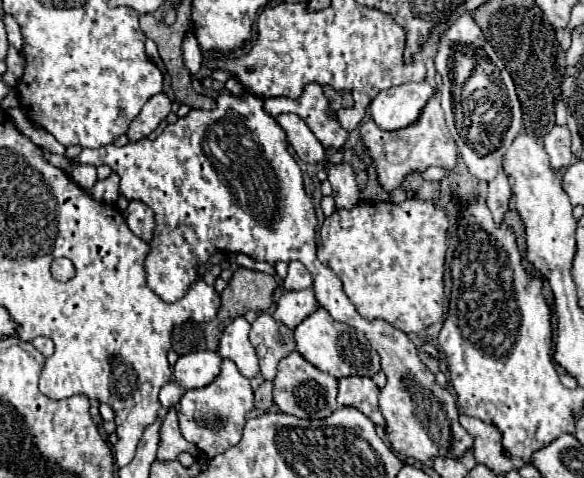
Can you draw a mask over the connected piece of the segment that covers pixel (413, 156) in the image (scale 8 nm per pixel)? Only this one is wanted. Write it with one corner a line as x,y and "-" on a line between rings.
437,96
429,100
429,104
423,108
423,114
415,124
397,132
385,132
370,119
361,125
361,138
371,158
375,160
379,182
387,192
403,186
403,176
407,176
409,172
423,172
429,166
441,166
441,168
457,166
457,156
459,156
457,144
449,134

